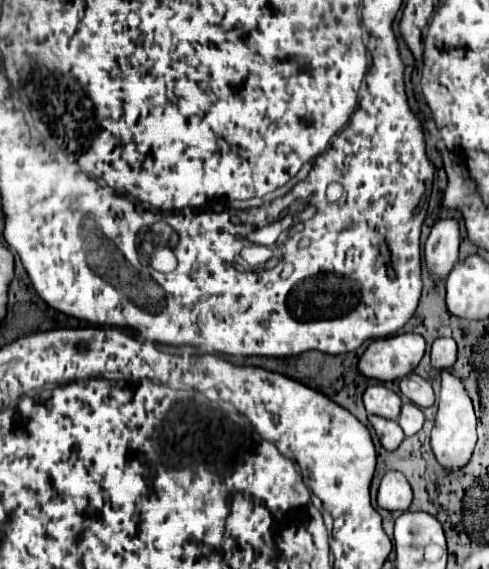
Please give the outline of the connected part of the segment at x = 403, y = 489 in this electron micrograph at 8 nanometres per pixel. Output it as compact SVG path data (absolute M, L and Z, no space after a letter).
M388 471L378 489L378 507L388 511L408 511L412 489L400 471Z

